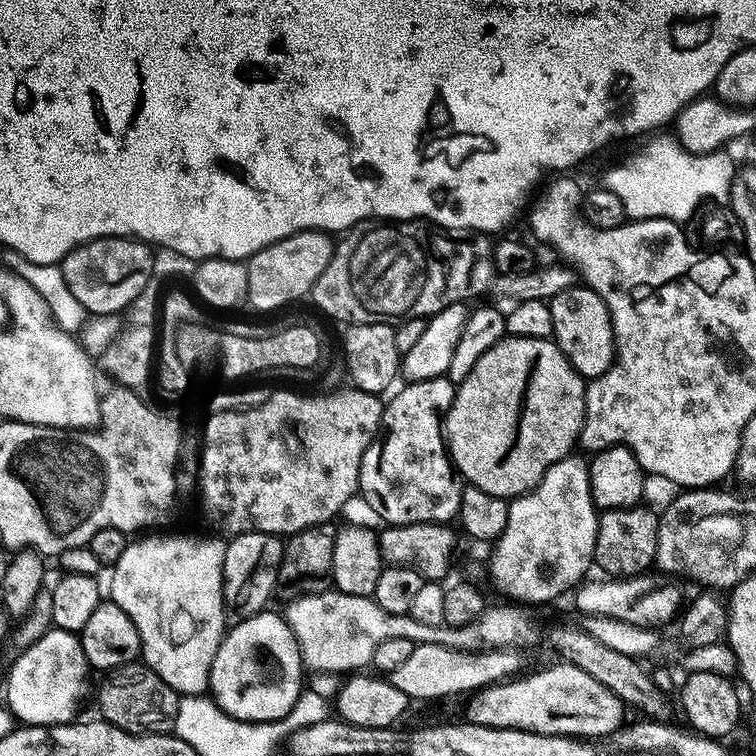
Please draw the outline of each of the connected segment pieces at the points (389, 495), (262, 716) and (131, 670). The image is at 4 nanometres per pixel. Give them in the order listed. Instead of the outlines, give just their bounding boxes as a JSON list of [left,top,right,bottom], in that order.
[[358,375,464,525],[208,610,306,724],[94,664,181,735]]

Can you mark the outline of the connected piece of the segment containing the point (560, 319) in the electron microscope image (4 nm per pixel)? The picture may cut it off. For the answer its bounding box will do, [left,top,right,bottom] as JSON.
[550,286,616,381]

